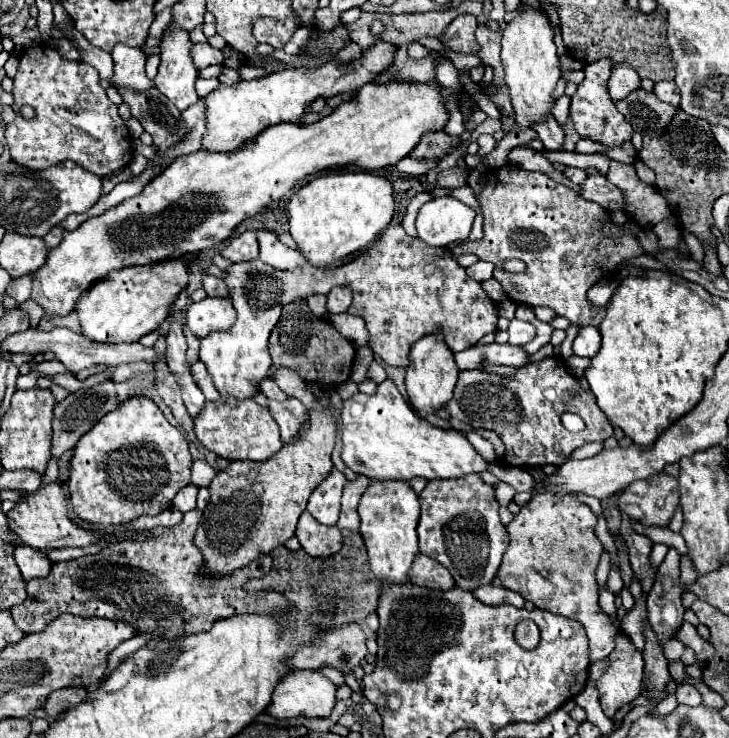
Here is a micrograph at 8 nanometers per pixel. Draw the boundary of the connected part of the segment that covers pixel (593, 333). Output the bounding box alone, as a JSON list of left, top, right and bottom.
[573,326,601,358]

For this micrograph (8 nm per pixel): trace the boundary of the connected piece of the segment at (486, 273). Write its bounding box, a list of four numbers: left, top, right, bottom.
[467,262,491,282]

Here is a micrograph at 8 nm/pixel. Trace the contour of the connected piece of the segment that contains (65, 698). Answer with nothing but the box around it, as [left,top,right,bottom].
[43,688,87,718]

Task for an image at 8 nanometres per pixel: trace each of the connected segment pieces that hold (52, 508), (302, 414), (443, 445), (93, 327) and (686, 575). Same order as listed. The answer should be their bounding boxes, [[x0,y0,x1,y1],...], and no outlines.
[[7,482,107,550],[269,396,307,442],[341,380,537,492],[75,258,189,342],[681,556,697,592]]

